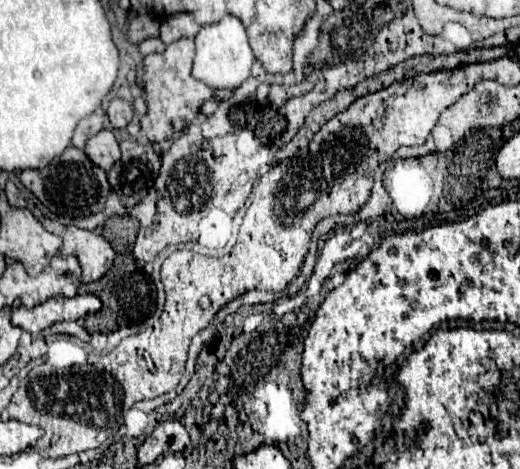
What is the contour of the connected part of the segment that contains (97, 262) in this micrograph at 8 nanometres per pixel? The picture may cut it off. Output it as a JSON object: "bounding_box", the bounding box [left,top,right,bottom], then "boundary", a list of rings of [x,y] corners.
{"bounding_box":[54,222,116,284],"boundary":[[[54,222],[54,232],[64,240],[60,256],[74,254],[80,260],[82,282],[88,284],[100,280],[110,270],[116,252],[112,250],[110,242],[104,236],[76,226],[62,226],[58,222]]]}

